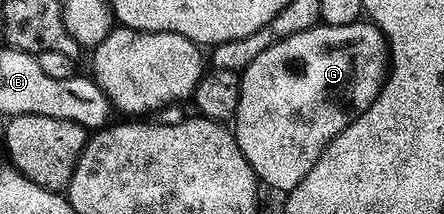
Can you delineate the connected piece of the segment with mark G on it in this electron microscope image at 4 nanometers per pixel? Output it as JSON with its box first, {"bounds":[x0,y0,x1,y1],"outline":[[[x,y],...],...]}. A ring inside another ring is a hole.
{"bounds":[234,22,387,194],"outline":[[[321,22],[315,28],[302,30],[302,34],[290,34],[290,38],[274,42],[270,50],[262,50],[262,54],[239,73],[240,93],[234,117],[236,144],[254,170],[257,181],[264,186],[269,184],[281,194],[293,192],[306,174],[314,170],[314,162],[322,158],[322,150],[378,98],[387,68],[386,41],[371,22],[346,26]]]}

